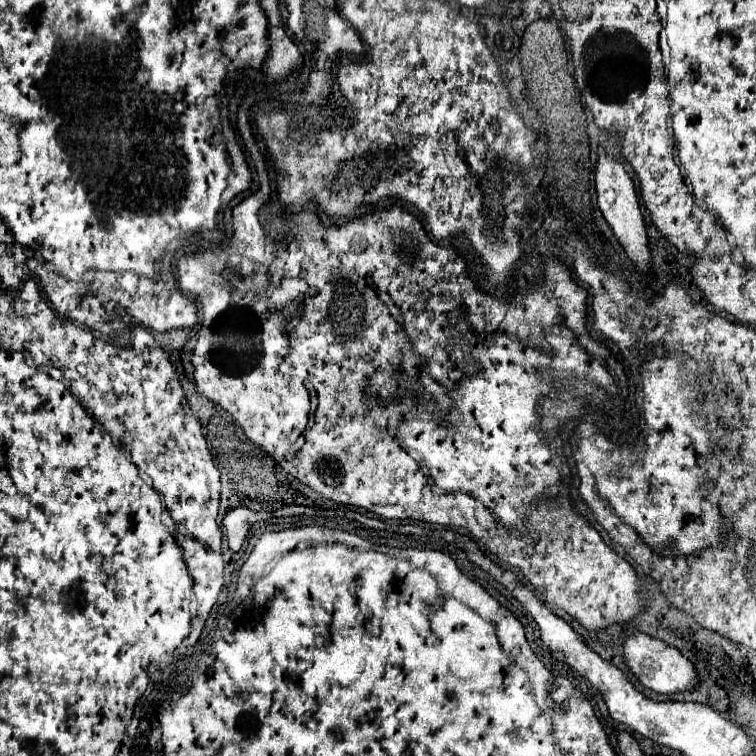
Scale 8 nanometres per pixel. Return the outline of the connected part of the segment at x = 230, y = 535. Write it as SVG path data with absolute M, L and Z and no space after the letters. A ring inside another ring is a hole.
M246 507L231 509L225 519L225 529L227 529L227 539L229 539L229 549L239 551L241 543L244 542L249 529L256 522L273 517L275 511L252 511Z

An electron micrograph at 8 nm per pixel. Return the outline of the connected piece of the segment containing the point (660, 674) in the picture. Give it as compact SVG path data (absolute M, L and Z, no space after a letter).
M635 633L623 641L623 653L625 653L631 673L641 681L643 687L653 689L655 693L661 691L663 695L673 695L673 693L693 691L699 687L699 677L697 677L695 665L673 645L667 645L645 633Z

